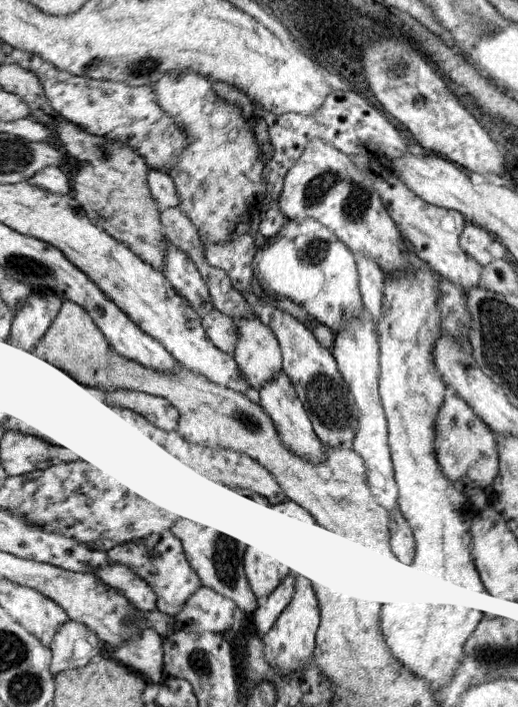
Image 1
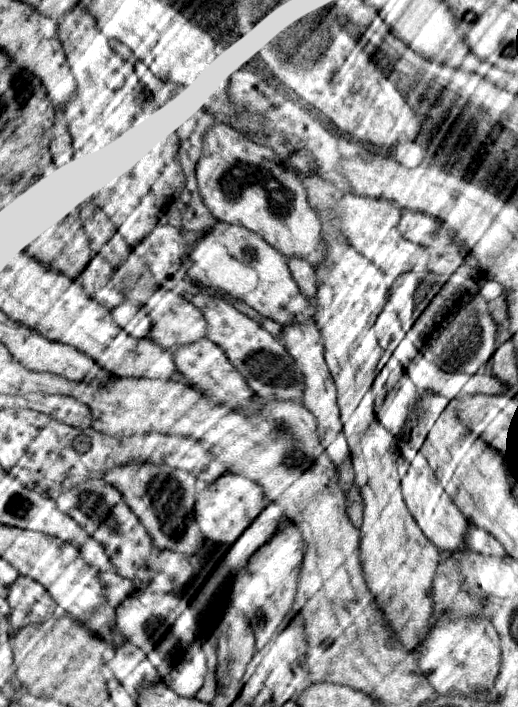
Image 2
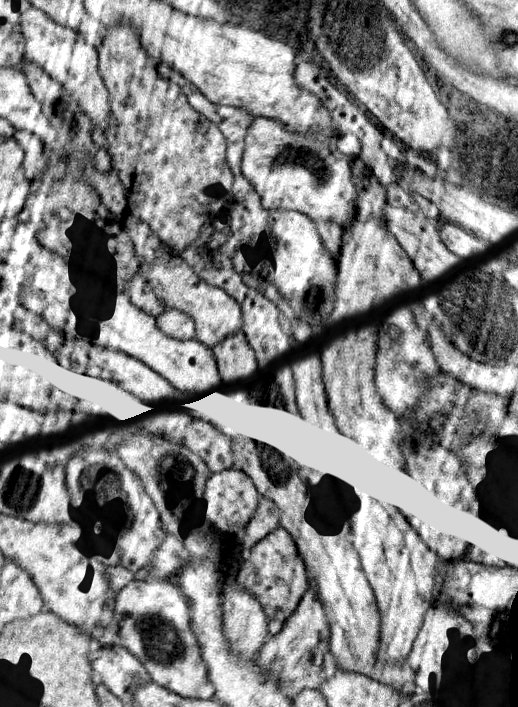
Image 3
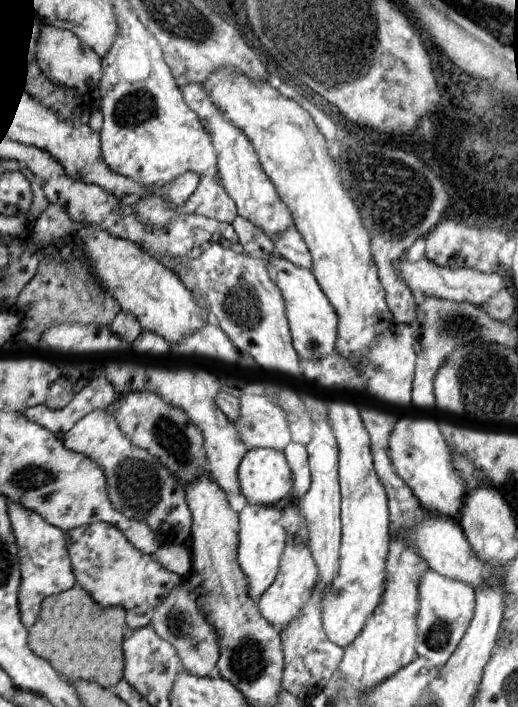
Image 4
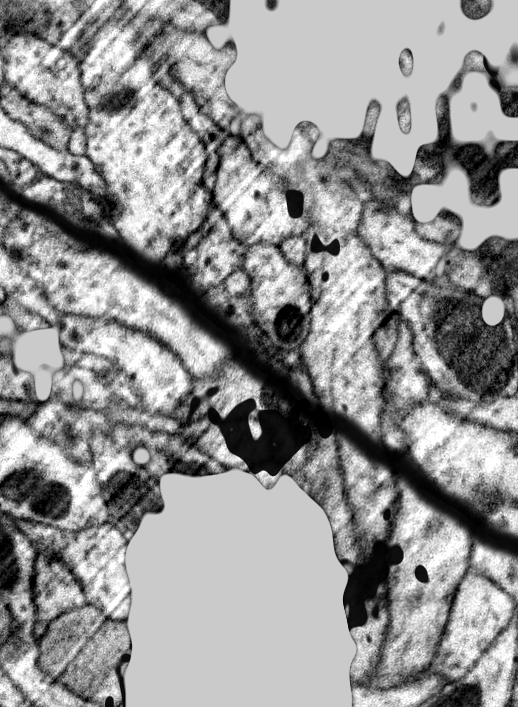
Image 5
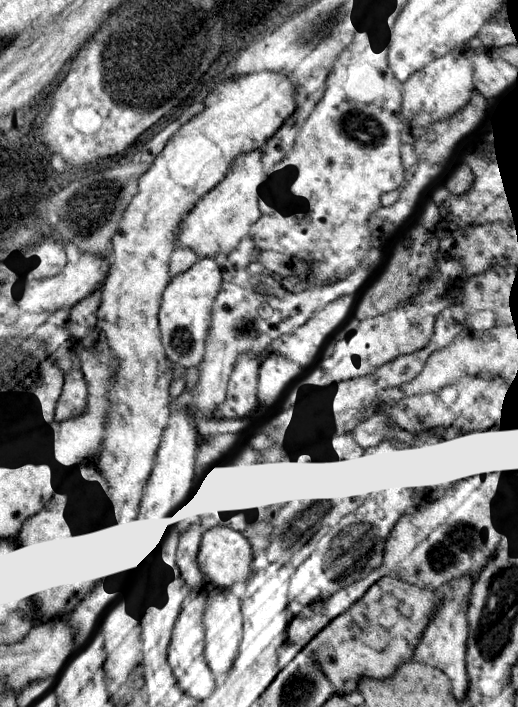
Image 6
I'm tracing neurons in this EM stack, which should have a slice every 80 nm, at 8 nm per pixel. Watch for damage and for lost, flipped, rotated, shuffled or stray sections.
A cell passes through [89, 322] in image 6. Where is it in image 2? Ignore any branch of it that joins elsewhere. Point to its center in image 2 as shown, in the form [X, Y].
[441, 314]

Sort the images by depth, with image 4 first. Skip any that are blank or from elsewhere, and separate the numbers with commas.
4, 6, 5, 3, 2, 1

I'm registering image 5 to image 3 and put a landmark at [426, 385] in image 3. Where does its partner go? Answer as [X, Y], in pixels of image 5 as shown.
[422, 428]

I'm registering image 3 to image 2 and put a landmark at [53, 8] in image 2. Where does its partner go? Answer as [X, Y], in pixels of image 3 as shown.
[97, 41]

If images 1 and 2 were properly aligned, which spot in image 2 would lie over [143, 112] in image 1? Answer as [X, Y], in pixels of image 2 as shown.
[54, 52]

